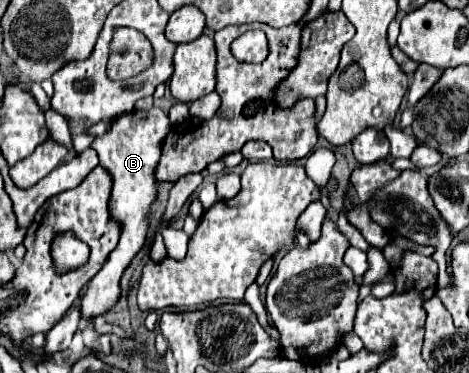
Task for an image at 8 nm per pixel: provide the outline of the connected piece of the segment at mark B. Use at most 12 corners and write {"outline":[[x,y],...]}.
{"outline":[[160,107],[120,113],[92,145],[110,169],[118,247],[80,297],[106,313],[140,251],[156,199],[154,167],[170,119]]}

